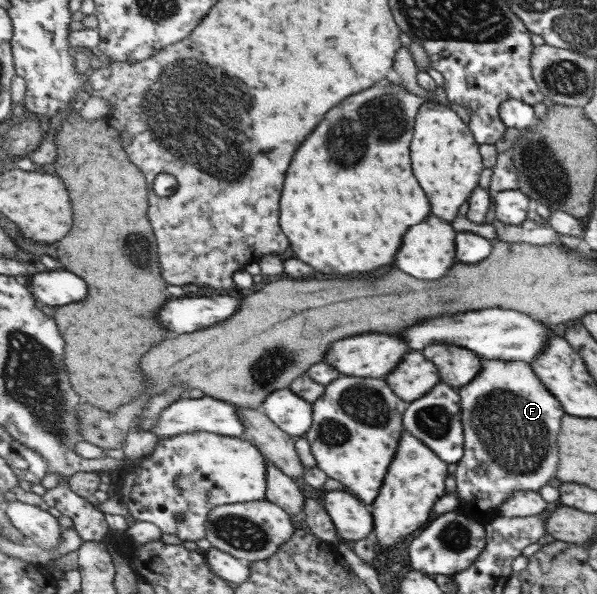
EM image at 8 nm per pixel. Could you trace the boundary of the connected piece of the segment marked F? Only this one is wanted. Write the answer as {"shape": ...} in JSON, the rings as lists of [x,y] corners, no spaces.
{"shape":[[[490,360],[483,361],[482,371],[479,372],[479,377],[476,377],[470,384],[464,385],[458,389],[462,398],[462,422],[465,426],[465,445],[463,459],[456,464],[459,467],[457,471],[457,485],[459,485],[459,497],[462,498],[463,504],[459,508],[462,512],[465,512],[470,518],[480,521],[482,524],[489,524],[491,520],[501,516],[498,507],[504,504],[515,492],[518,491],[534,491],[537,492],[541,487],[549,485],[549,481],[556,477],[559,467],[559,444],[558,437],[562,428],[562,418],[567,415],[563,404],[559,402],[559,399],[554,396],[553,393],[547,389],[547,386],[539,379],[537,373],[535,373],[534,366],[524,361],[501,361]]]}

